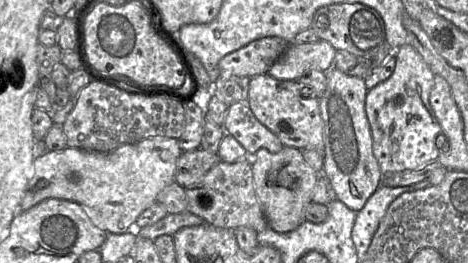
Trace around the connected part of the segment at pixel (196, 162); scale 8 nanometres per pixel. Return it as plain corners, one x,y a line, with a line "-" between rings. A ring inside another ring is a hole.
201,148
182,152
176,164
175,182
183,188
191,188
219,161
217,153

